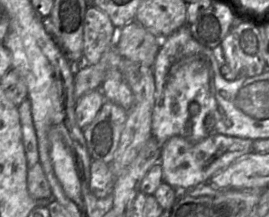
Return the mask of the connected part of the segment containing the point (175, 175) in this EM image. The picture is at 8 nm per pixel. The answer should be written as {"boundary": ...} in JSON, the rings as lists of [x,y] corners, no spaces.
{"boundary":[[[209,133],[200,142],[191,142],[182,136],[168,139],[161,149],[159,164],[162,167],[163,182],[177,191],[186,191],[209,183],[211,177],[225,169],[239,158],[253,152],[253,141],[218,133]]]}

